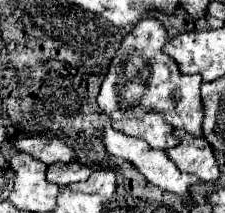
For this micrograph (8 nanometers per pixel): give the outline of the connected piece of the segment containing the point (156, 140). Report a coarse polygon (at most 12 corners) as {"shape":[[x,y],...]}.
{"shape":[[159,113],[113,121],[113,129],[147,141],[151,149],[177,145]]}

